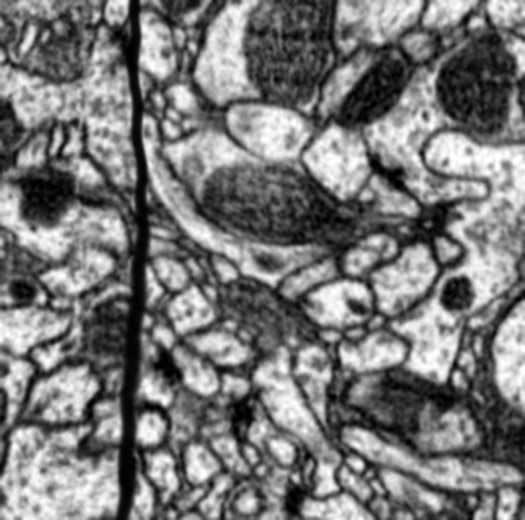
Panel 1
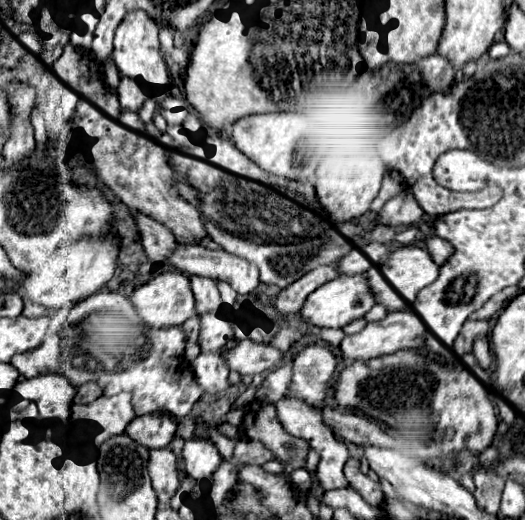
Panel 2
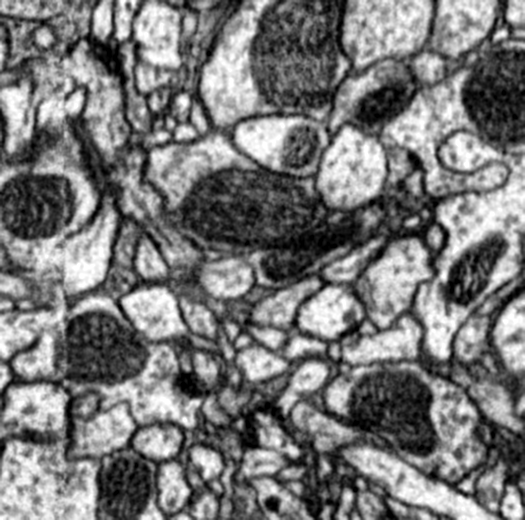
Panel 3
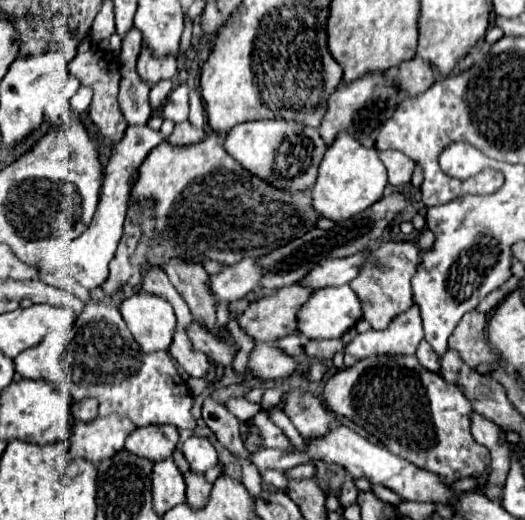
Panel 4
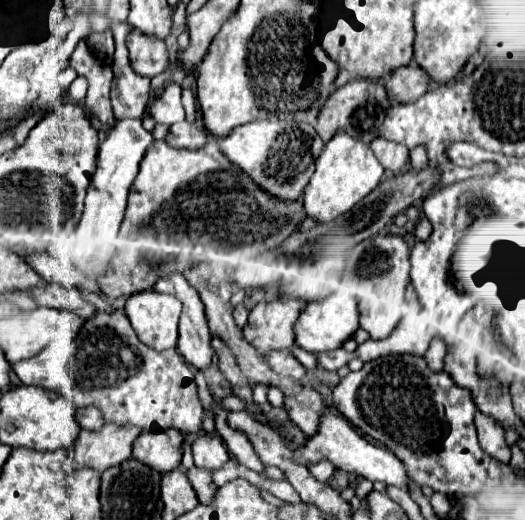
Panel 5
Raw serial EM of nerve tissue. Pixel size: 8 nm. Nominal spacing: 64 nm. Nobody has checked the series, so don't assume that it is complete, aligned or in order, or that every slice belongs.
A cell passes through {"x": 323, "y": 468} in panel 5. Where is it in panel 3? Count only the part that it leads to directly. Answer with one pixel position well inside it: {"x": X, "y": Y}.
{"x": 292, "y": 473}

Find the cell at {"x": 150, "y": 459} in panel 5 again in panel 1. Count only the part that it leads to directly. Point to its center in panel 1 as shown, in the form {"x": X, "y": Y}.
{"x": 149, "y": 429}

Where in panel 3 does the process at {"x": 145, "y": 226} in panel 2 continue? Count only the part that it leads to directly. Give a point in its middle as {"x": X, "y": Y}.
{"x": 149, "y": 265}

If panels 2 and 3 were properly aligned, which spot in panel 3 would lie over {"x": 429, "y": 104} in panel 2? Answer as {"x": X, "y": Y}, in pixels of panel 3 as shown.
{"x": 429, "y": 89}

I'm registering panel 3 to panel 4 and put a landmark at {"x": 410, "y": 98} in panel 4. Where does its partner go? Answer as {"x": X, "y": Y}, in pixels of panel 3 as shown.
{"x": 416, "y": 96}

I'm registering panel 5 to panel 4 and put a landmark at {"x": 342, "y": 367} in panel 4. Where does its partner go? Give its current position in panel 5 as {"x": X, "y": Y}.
{"x": 345, "y": 374}

